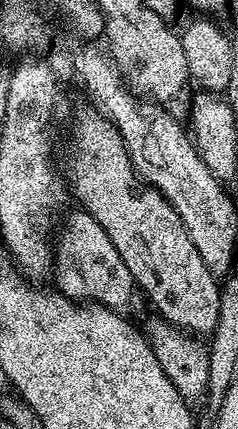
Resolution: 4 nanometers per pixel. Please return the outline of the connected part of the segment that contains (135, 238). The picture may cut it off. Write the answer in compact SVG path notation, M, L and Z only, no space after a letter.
M87 111L81 114L80 121L76 124L76 133L72 136L72 149L68 152L66 180L70 185L71 195L75 199L77 196L80 199L79 207L89 212L98 222L98 226L102 226L102 230L110 234L114 250L122 254L122 262L126 262L126 270L130 270L133 285L148 295L149 302L160 311L157 313L175 328L200 338L207 337L216 329L218 322L218 277L206 270L206 262L202 262L198 250L194 250L194 242L190 242L190 234L186 234L186 226L174 210L174 206L170 206L168 199L157 188L149 187L145 190L142 187L142 181L132 169L128 151L115 126L99 112Z

